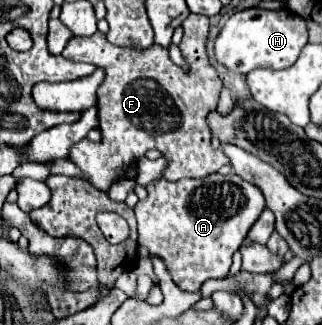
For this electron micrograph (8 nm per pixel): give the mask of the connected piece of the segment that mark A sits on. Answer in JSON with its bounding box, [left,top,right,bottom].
[134,174,264,292]

